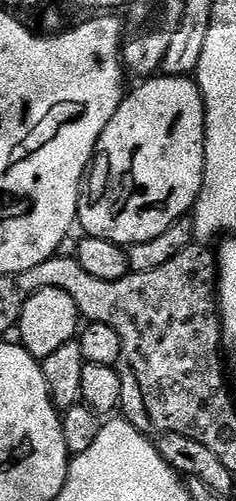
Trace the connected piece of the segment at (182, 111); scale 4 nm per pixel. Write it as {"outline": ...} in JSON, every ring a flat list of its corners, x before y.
{"outline":[[183,73,163,74,140,82,143,84,136,91,128,90,117,113,113,113,113,121,101,133,99,148,85,179,85,197,79,201,77,223,80,228,83,226,84,236,101,237,120,245,150,241,165,233,178,219,192,214,205,173,207,134,203,95,194,78,186,79]]}

